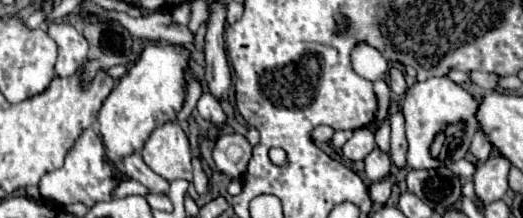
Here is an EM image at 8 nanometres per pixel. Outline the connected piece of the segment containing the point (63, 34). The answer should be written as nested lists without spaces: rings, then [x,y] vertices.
[[[65,22],[51,24],[47,34],[55,40],[55,44],[59,48],[59,58],[55,64],[57,76],[61,76],[61,78],[73,76],[79,70],[79,66],[87,60],[89,42],[77,28],[73,28],[71,24],[65,24]]]

